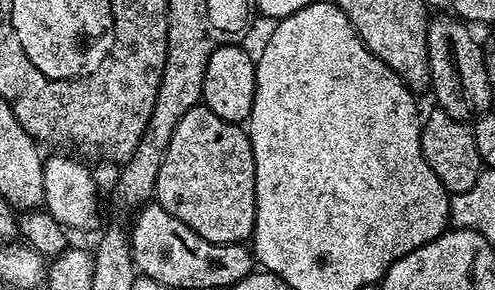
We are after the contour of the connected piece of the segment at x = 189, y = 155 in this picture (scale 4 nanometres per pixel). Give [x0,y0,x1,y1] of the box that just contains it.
[156,103,256,245]

